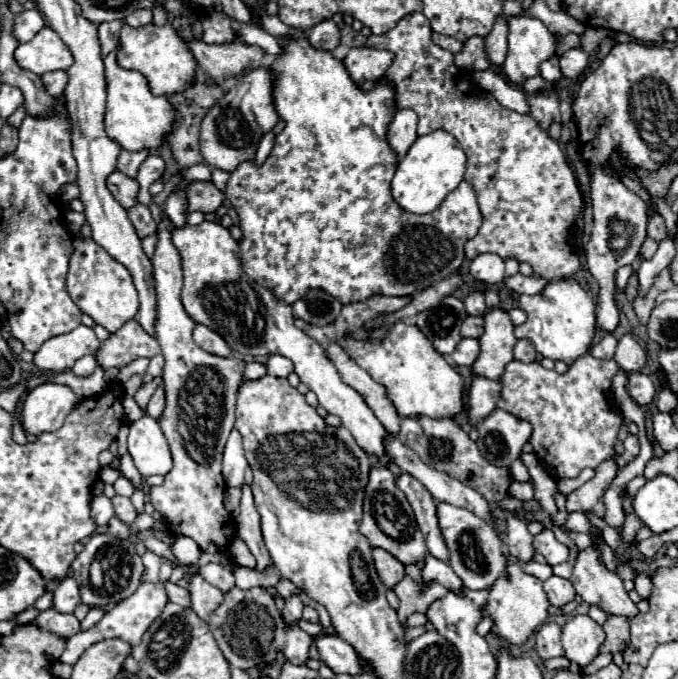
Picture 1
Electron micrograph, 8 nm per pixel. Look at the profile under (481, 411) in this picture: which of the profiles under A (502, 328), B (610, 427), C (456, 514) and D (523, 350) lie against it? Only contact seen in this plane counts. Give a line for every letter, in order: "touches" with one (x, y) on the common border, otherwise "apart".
A: touches (488, 378)
B: touches (498, 393)
C: apart
D: apart

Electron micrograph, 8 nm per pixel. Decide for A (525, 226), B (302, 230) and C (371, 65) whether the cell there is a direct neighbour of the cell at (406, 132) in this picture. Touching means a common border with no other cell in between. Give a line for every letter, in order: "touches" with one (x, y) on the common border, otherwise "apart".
A: touches (416, 114)
B: touches (387, 140)
C: apart

